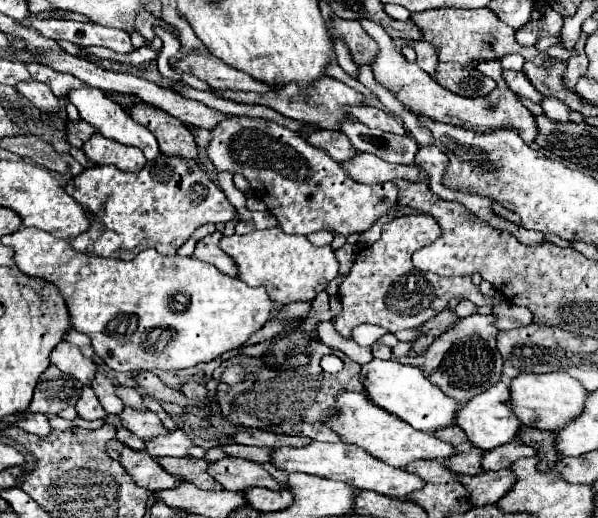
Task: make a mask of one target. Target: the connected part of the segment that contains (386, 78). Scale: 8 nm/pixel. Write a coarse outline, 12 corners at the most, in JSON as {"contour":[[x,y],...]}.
{"contour":[[361,18],[379,44],[375,80],[405,108],[477,132],[513,128],[531,144],[533,114],[505,80],[487,98],[441,88]]}

